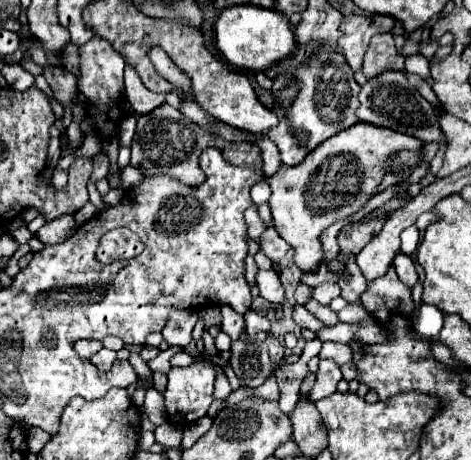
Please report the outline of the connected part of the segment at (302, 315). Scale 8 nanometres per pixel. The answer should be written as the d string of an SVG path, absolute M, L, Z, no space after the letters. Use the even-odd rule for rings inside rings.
M294 305L294 319L296 319L296 323L298 323L300 327L304 327L304 329L312 329L314 333L318 333L320 329L326 327L318 317L314 317L312 313L308 313L304 305Z

